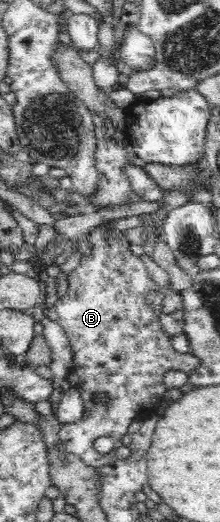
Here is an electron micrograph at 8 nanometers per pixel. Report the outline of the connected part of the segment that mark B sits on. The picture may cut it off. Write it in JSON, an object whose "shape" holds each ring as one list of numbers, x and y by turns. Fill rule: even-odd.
{"shape":[[108,223,94,227,88,237,87,247,90,255,81,255,79,265,67,276,69,287,64,297,59,298,53,306,43,310,44,315,58,323,69,340,73,352,72,369,80,380,80,391,84,402,84,414,75,423,61,424,59,442,67,452,78,456,92,467,106,466,117,460,116,449,123,446,123,435,128,433,128,426,138,419,140,412,154,408,153,405,165,399,167,388,163,384,164,375,170,370,193,372,199,368,200,360,192,353,176,351,170,342,173,336,168,335,160,323,160,312,170,314,183,310,179,292,164,291,161,308,154,309,144,294,158,292,159,286,152,281,148,268,139,256,130,251,130,241,126,239,126,229,106,229],[105,392,109,397,107,404,94,403,94,394],[100,437,110,437,114,441,114,450,108,454,100,454,94,448,94,442]]}

